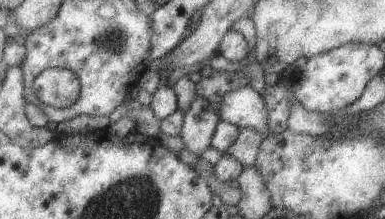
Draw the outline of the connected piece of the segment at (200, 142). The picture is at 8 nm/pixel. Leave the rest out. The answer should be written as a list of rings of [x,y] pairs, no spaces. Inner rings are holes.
[[[198,94],[190,111],[185,114],[181,138],[186,148],[194,151],[196,155],[202,155],[206,149],[210,149],[221,120],[212,103]]]

